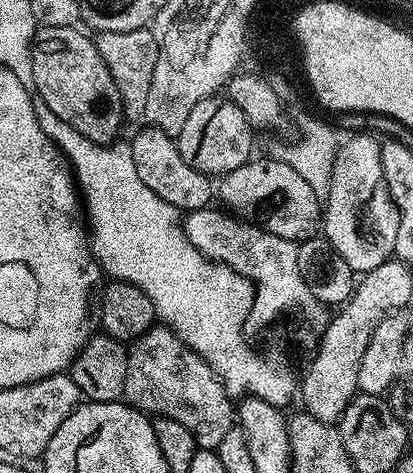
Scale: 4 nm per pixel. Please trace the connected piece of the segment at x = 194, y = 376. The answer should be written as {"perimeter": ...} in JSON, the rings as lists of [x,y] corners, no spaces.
{"perimeter":[[[157,323],[146,330],[141,337],[127,346],[127,351],[123,400],[152,417],[175,419],[176,422],[182,423],[182,427],[186,427],[186,431],[190,431],[190,435],[194,435],[199,448],[216,450],[226,431],[234,427],[234,401],[215,371],[174,330],[163,323]]]}

